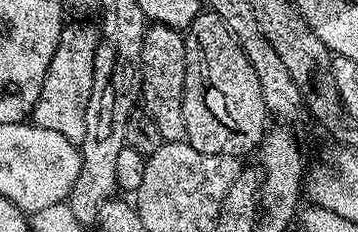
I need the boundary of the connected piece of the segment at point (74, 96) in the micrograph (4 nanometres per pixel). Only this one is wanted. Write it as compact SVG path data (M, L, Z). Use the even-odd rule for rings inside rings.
M82 22L65 23L46 69L44 84L34 106L33 123L40 127L60 132L73 142L80 142L84 136L86 110L91 96L91 82L94 79L95 50L98 47L99 31Z

